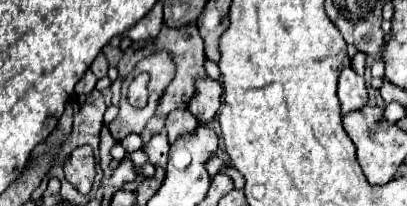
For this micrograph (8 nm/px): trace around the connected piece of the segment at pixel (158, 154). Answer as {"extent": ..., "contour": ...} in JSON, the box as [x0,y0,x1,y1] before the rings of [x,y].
{"extent":[144,130,170,168],"contour":[[[162,130],[160,134],[152,136],[152,140],[144,148],[144,152],[150,158],[150,164],[166,168],[166,164],[168,164],[168,148],[170,148],[170,144],[168,144],[168,138],[166,138],[166,130]]]}

